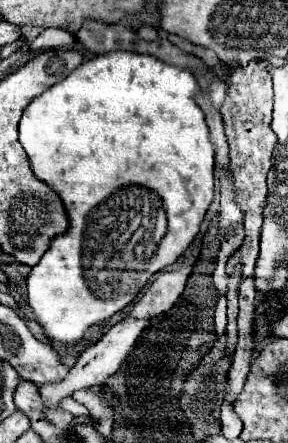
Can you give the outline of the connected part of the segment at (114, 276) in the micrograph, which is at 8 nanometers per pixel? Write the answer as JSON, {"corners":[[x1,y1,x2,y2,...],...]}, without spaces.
{"corners":[[112,51,108,55,98,55,84,61,62,83,56,83,54,87,46,89,24,109,22,119,20,119,20,143,30,159,30,167,34,175,58,193,70,221,66,233,50,241,50,247,46,249,38,265,32,267,26,279,28,303,34,315,38,317,38,323,44,327,44,333,54,343,76,345,78,341,82,341,86,329,94,327,96,323,102,323,104,319,112,317,114,313,122,311,128,303,132,303,134,297,140,293,140,289,146,285,146,281,154,273,158,273,160,269,172,265,178,257,182,257,182,253,190,247,190,243,198,235,200,223,204,221,204,215,214,195,214,145,210,141,210,131,204,119,204,111,196,103,198,93,200,93,200,87,196,83,196,77,186,69,164,65,160,59,154,59,150,55]]}

